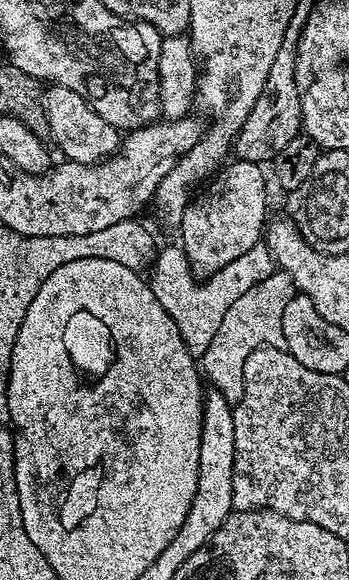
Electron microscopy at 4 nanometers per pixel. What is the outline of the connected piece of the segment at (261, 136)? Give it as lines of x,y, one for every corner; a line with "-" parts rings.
299,18
290,21
286,29
286,37
282,37
282,49
278,49
274,57
274,65
270,65
270,77
266,77
266,85
254,101
254,109
250,117
242,125
242,129
236,135
234,155
237,160
246,163
267,164
275,159
276,155
290,141
294,141
296,135
301,134
304,125
302,113
301,84
296,84
296,71
298,75
298,52
300,50
300,32
302,23

